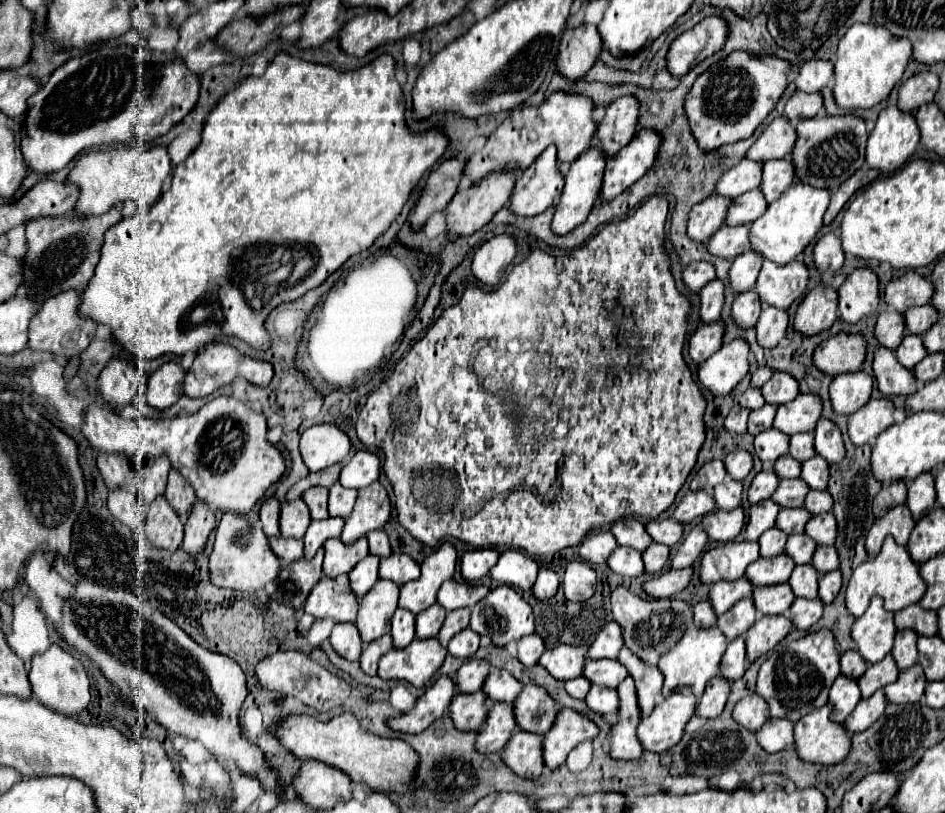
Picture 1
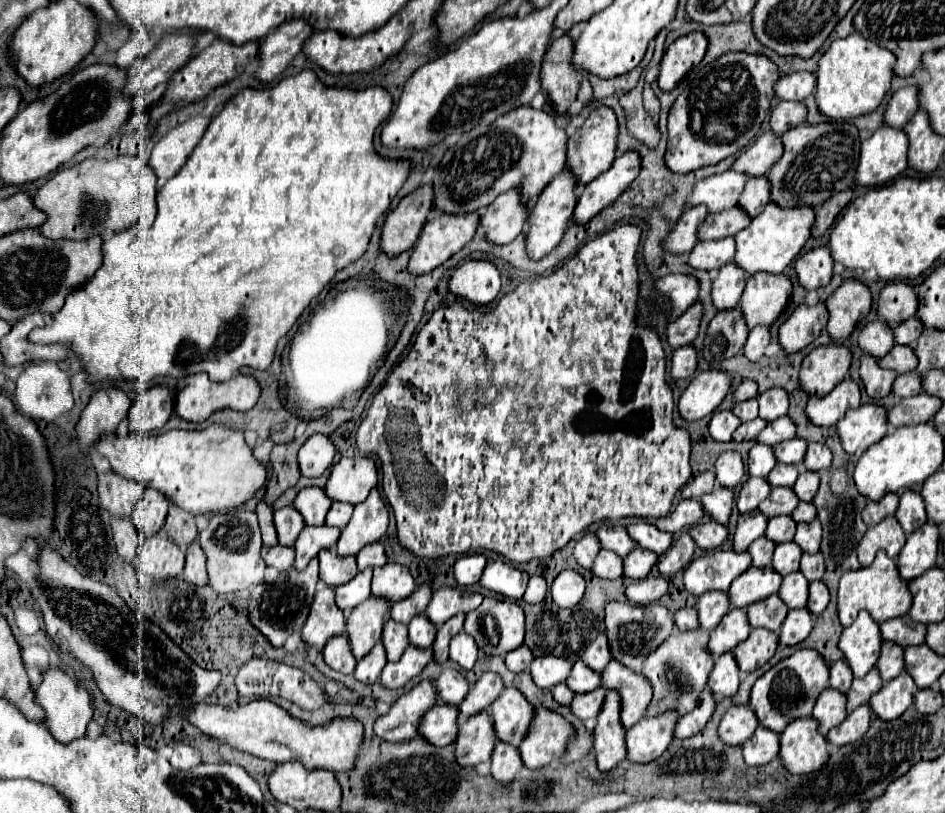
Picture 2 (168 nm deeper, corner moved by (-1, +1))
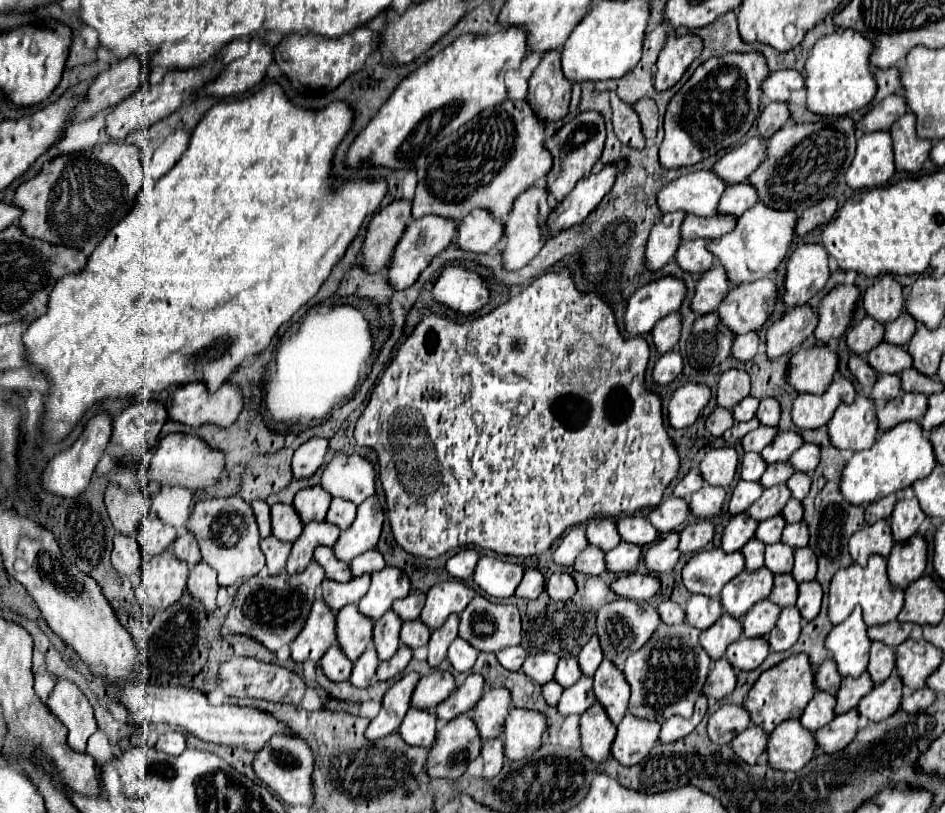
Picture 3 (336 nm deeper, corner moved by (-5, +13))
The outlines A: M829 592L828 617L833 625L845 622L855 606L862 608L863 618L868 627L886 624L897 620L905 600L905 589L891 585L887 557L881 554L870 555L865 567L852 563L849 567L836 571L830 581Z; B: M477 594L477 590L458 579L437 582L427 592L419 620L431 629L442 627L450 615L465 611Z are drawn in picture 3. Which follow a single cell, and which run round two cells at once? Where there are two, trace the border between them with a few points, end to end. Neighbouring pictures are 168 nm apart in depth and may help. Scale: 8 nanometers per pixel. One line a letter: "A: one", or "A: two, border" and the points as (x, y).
A: one
B: one

